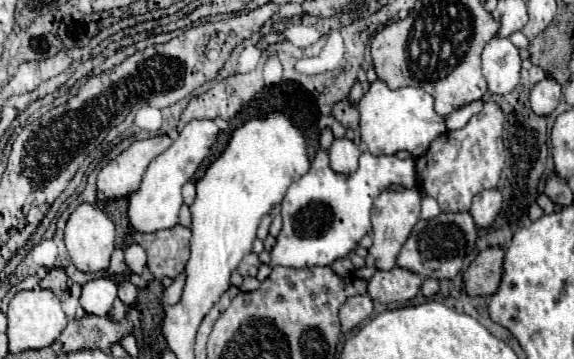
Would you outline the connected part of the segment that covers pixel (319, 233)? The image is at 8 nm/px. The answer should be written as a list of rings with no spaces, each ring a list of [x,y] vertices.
[[[319,150],[311,162],[311,170],[289,186],[281,202],[283,228],[277,236],[277,244],[271,250],[269,266],[287,266],[299,270],[329,266],[335,260],[345,258],[351,250],[355,250],[359,240],[371,232],[373,198],[391,184],[413,188],[415,182],[417,170],[411,158],[399,160],[397,156],[373,156],[363,152],[357,172],[337,174],[329,166],[327,150]]]

